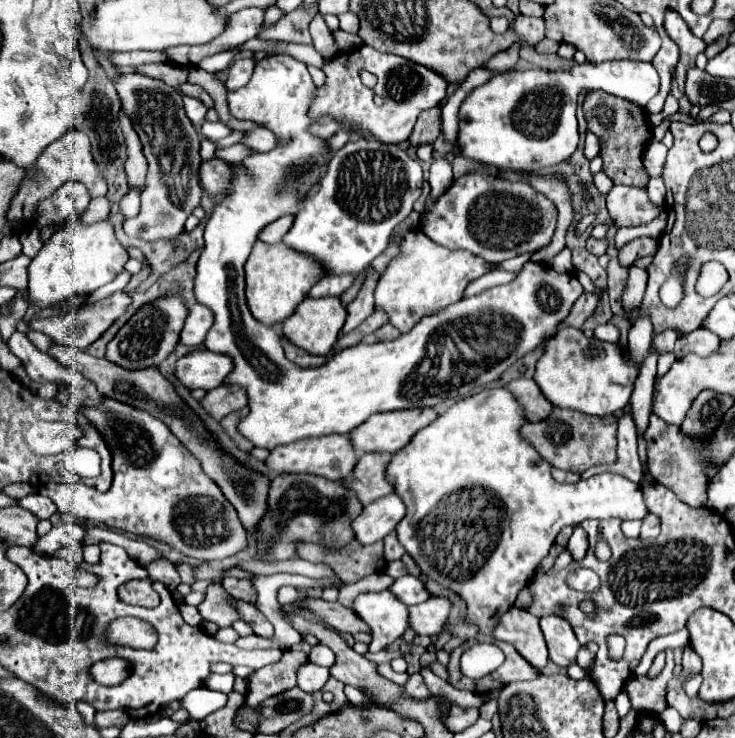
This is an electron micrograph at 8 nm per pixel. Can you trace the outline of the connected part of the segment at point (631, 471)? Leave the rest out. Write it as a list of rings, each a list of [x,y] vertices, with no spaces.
[[[627,411],[619,417],[619,433],[617,433],[617,439],[619,439],[619,447],[617,447],[617,463],[613,465],[601,465],[601,467],[591,467],[587,469],[581,479],[589,479],[593,475],[599,475],[599,473],[617,473],[617,475],[623,475],[627,479],[631,479],[633,483],[639,483],[641,481],[641,471],[643,471],[643,465],[639,461],[639,455],[637,455],[637,427],[635,427],[635,419],[633,419],[633,413]]]

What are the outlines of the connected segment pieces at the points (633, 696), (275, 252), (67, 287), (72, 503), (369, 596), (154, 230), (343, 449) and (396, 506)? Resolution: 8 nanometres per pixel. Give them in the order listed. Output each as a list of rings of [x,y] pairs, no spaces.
[[[666,649],[666,665],[662,672],[653,679],[647,676],[630,677],[624,686],[634,710],[644,709],[660,714],[668,706],[666,701],[666,687],[674,676],[674,655],[671,649]]]
[[[257,241],[245,263],[245,275],[247,275],[245,287],[247,307],[251,309],[251,315],[259,323],[271,327],[283,323],[295,311],[295,307],[307,297],[309,287],[317,283],[325,273],[313,259],[307,259],[305,255],[293,249],[283,247],[283,243],[267,245]]]
[[[71,215],[69,221],[41,247],[37,257],[29,263],[29,297],[31,305],[39,309],[57,307],[67,303],[75,295],[89,295],[101,285],[113,281],[129,259],[123,245],[115,239],[113,227],[105,221],[95,225],[81,225],[79,215]]]
[[[103,397],[95,411],[79,409],[103,435],[113,457],[113,483],[107,493],[88,492],[88,486],[47,483],[41,493],[53,499],[59,513],[77,521],[93,521],[133,535],[159,539],[199,561],[225,559],[247,545],[245,527],[235,507],[227,503],[217,483],[203,473],[199,461],[171,435],[169,427],[151,413]]]
[[[389,591],[361,593],[353,601],[351,609],[371,629],[371,637],[373,637],[373,641],[369,645],[371,653],[385,649],[389,643],[399,639],[409,629],[407,607],[403,603],[399,603]]]
[[[125,73],[119,77],[119,83],[115,83],[115,89],[149,161],[147,189],[141,193],[141,211],[137,217],[127,219],[123,229],[127,237],[133,239],[173,239],[183,231],[187,217],[199,205],[203,195],[197,181],[201,163],[199,135],[185,115],[181,93],[167,83],[137,73]]]
[[[323,435],[323,437],[315,437],[315,439],[297,441],[291,445],[279,445],[265,459],[267,469],[275,471],[277,475],[281,475],[281,473],[315,473],[319,477],[335,479],[335,481],[347,477],[353,471],[355,463],[357,463],[357,453],[351,447],[349,435]]]
[[[389,493],[367,505],[363,513],[355,517],[355,523],[351,523],[353,539],[365,545],[377,543],[395,529],[403,515],[405,515],[403,501],[395,493]]]

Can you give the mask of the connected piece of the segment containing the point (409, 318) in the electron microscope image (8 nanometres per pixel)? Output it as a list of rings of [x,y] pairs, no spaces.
[[[419,229],[409,231],[401,239],[397,257],[391,259],[385,275],[377,281],[375,307],[385,311],[389,315],[389,321],[401,333],[407,333],[425,315],[433,315],[435,311],[457,303],[463,297],[463,289],[487,271],[487,261],[483,261],[481,257],[463,249],[445,249],[427,239],[427,235],[423,235],[423,231]]]

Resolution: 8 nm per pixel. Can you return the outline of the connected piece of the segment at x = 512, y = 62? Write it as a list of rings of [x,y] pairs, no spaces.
[[[517,43],[513,44],[509,49],[495,55],[491,61],[487,61],[485,67],[491,69],[491,71],[497,71],[497,73],[503,73],[507,69],[513,69],[520,58],[519,50],[520,45]]]

